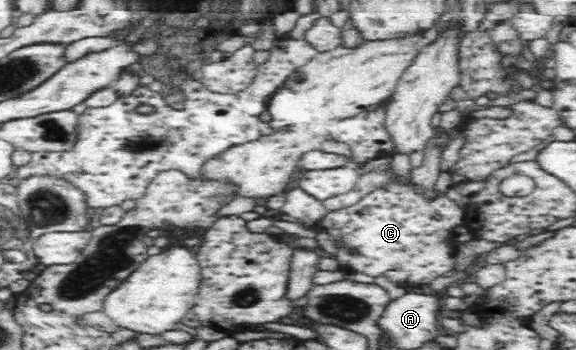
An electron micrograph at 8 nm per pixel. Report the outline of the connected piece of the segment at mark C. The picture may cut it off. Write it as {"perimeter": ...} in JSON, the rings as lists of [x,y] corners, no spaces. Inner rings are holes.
{"perimeter":[[[410,181],[392,183],[386,189],[372,191],[356,205],[326,212],[318,223],[312,225],[316,231],[316,243],[320,243],[316,251],[336,259],[344,269],[368,277],[384,275],[390,283],[400,287],[428,285],[454,267],[454,252],[460,237],[452,233],[460,233],[460,229],[452,227],[462,225],[464,209],[444,195],[426,199]],[[334,239],[344,239],[346,247],[336,249]]]}

